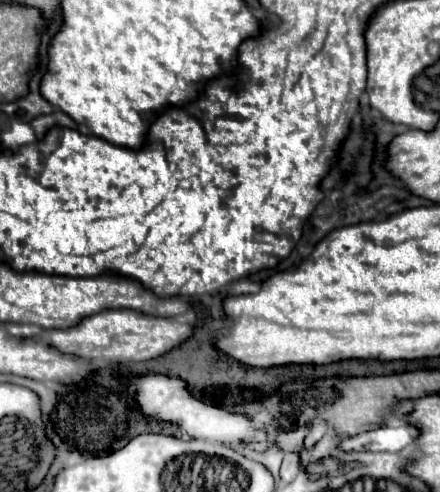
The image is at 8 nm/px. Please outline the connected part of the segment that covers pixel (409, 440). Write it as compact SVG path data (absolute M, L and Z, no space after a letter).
M414 425L402 427L380 427L374 431L360 433L340 443L344 451L402 451L416 443L420 431Z

